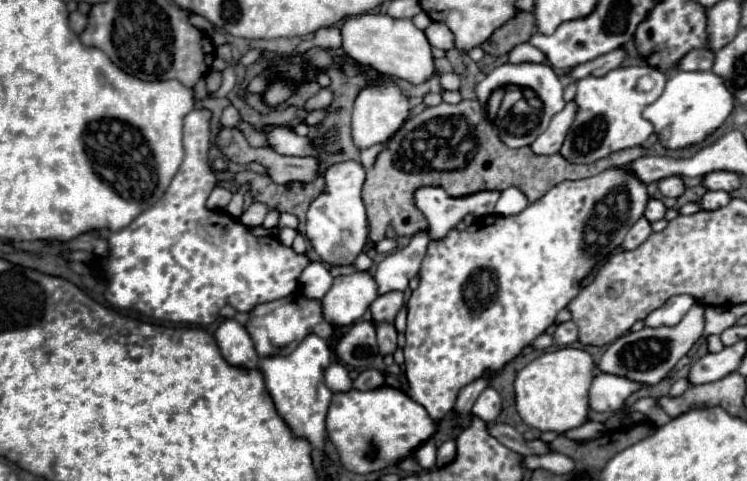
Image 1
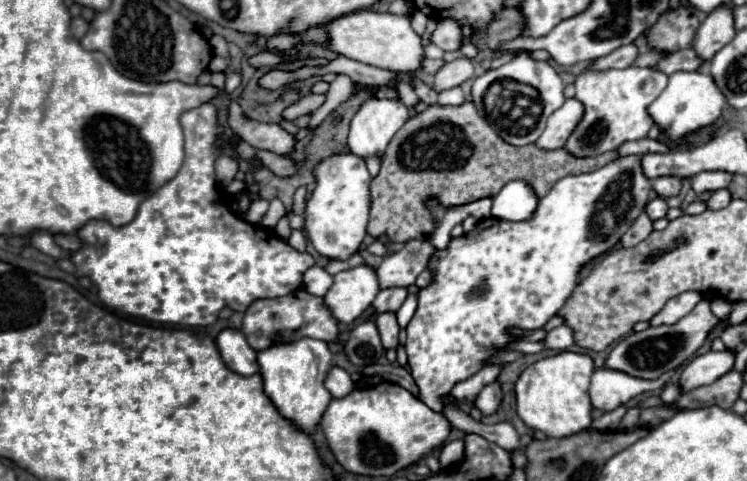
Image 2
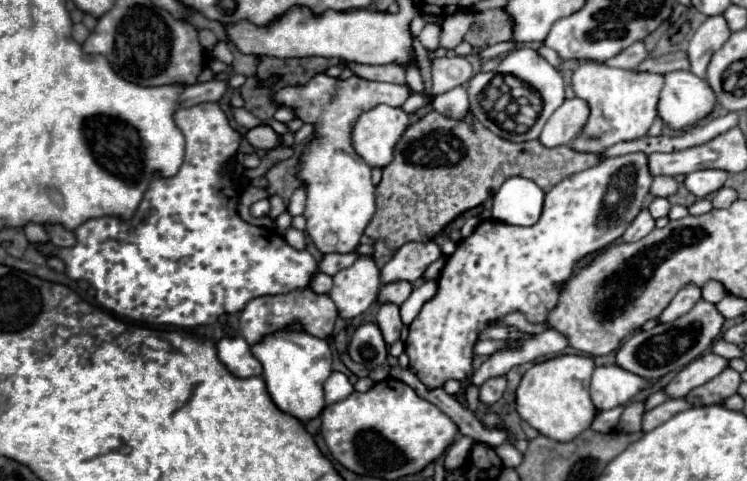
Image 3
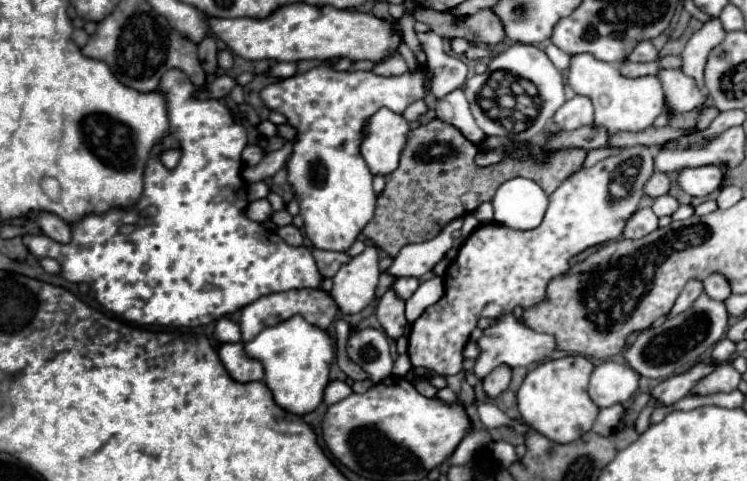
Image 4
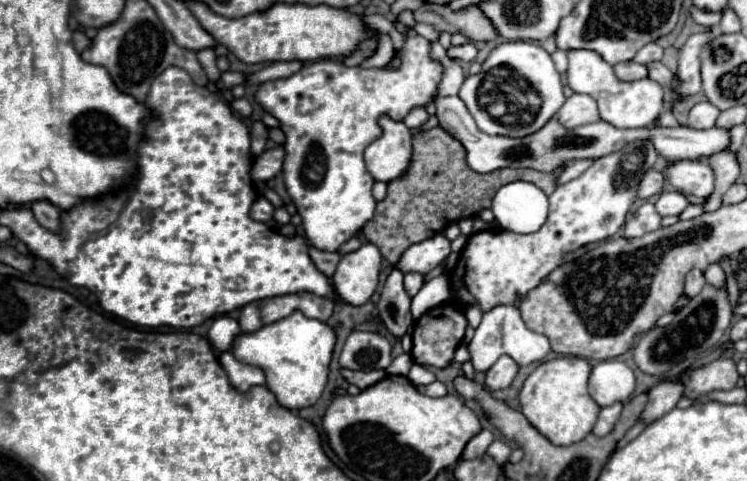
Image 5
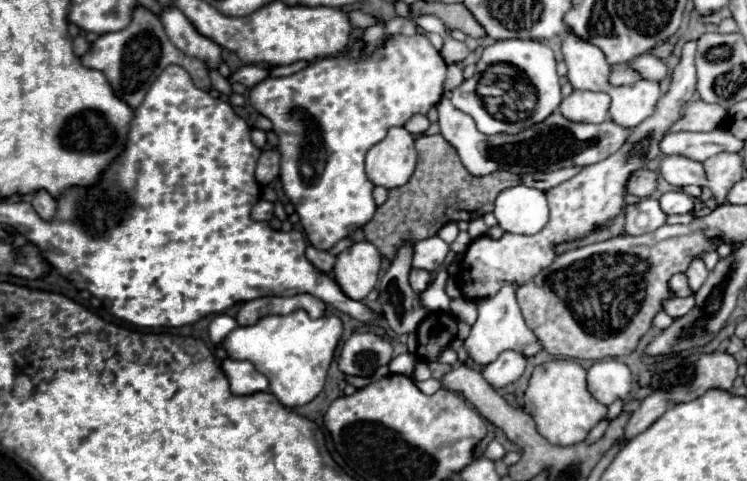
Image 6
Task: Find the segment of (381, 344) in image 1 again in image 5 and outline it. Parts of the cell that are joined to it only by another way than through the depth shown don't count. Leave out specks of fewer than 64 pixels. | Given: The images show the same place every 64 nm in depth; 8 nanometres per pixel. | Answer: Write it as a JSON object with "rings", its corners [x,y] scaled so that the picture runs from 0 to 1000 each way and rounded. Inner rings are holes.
{"rings":[[[527,553],[514,586],[506,628],[509,661],[527,699],[541,699],[554,674],[554,661],[549,653],[549,628],[552,620],[541,603],[541,565]]]}

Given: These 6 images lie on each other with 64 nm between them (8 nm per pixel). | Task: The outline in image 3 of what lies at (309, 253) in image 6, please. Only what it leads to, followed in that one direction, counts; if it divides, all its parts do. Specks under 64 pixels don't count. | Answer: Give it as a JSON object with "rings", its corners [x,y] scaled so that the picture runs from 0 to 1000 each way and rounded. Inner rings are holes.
{"rings":[[[450,524],[434,528],[431,541],[428,541],[428,549],[426,549],[426,561],[434,565],[434,570],[439,570],[439,574],[447,574],[452,561],[471,553],[477,536],[479,536],[477,524],[469,524],[469,528],[450,528]]]}

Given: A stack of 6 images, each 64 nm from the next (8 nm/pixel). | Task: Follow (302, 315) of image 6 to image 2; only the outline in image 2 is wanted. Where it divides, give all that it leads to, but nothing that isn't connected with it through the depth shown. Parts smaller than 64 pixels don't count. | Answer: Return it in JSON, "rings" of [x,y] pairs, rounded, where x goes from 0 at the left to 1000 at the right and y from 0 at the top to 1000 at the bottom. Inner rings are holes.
{"rings":[[[402,703],[394,711],[369,711],[345,732],[348,778],[353,786],[353,815],[369,840],[372,857],[391,873],[402,894],[418,898],[444,823],[434,807],[434,790],[444,765],[444,736],[436,711],[420,703]]]}

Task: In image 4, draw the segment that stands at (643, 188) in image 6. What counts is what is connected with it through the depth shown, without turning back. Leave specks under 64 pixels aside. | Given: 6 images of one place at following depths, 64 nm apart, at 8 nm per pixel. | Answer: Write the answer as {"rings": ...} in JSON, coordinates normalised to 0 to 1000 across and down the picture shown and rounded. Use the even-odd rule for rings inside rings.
{"rings":[[[876,358],[870,374],[862,383],[862,407],[881,412],[886,403],[894,403],[894,391],[897,391],[897,370],[886,358]]]}

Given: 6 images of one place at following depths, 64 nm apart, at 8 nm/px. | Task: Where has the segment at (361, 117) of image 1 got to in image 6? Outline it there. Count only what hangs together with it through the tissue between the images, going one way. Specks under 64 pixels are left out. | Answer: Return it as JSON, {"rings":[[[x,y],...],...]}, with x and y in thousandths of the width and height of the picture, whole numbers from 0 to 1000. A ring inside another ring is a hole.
{"rings":[[[522,266],[519,283],[495,308],[490,320],[490,362],[501,387],[511,387],[517,395],[541,387],[557,349],[557,312],[554,283],[544,266]]]}

